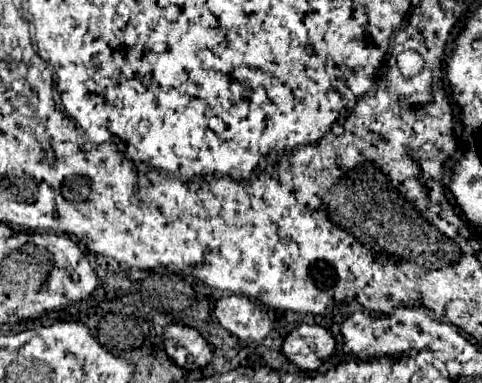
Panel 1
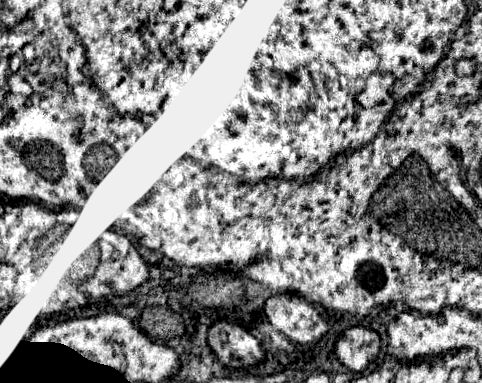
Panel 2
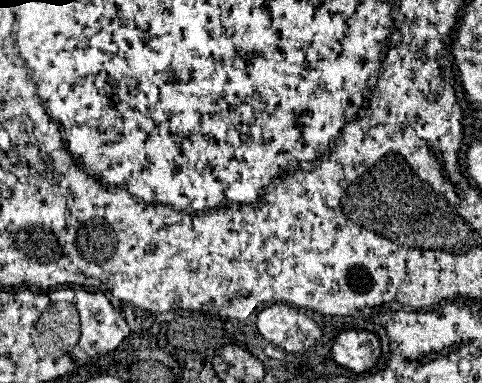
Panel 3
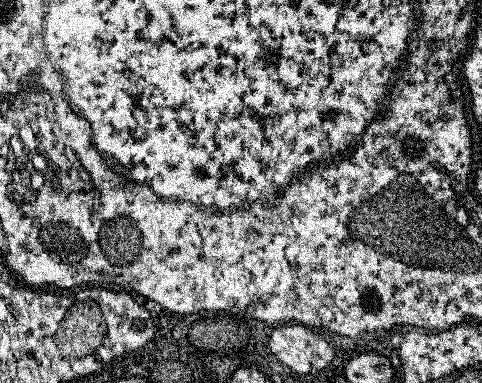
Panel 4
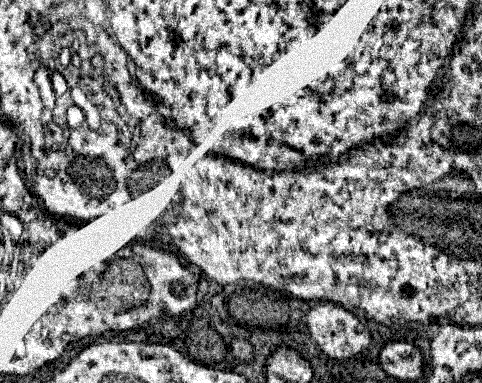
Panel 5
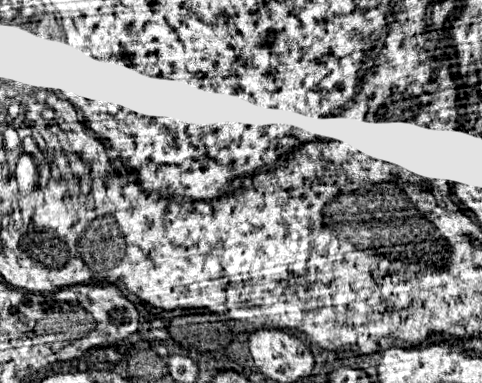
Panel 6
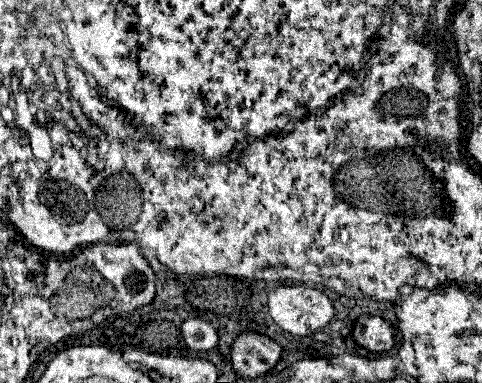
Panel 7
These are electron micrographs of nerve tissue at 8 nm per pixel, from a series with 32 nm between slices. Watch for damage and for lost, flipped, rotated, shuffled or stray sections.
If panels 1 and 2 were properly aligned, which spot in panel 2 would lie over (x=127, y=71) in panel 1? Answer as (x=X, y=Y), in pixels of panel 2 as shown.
(x=154, y=47)

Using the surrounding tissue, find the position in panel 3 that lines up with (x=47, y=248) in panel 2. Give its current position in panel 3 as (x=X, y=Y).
(x=42, y=326)

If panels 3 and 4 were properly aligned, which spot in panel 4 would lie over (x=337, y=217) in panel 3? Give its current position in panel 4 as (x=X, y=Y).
(x=350, y=238)

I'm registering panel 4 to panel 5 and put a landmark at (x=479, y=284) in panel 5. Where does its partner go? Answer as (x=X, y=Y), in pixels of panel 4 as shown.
(x=440, y=287)

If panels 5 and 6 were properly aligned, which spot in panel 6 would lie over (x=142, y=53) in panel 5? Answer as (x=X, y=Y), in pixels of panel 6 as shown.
(x=89, y=107)

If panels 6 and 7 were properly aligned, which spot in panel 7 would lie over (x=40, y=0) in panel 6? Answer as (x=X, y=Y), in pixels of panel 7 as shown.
(x=43, y=10)

